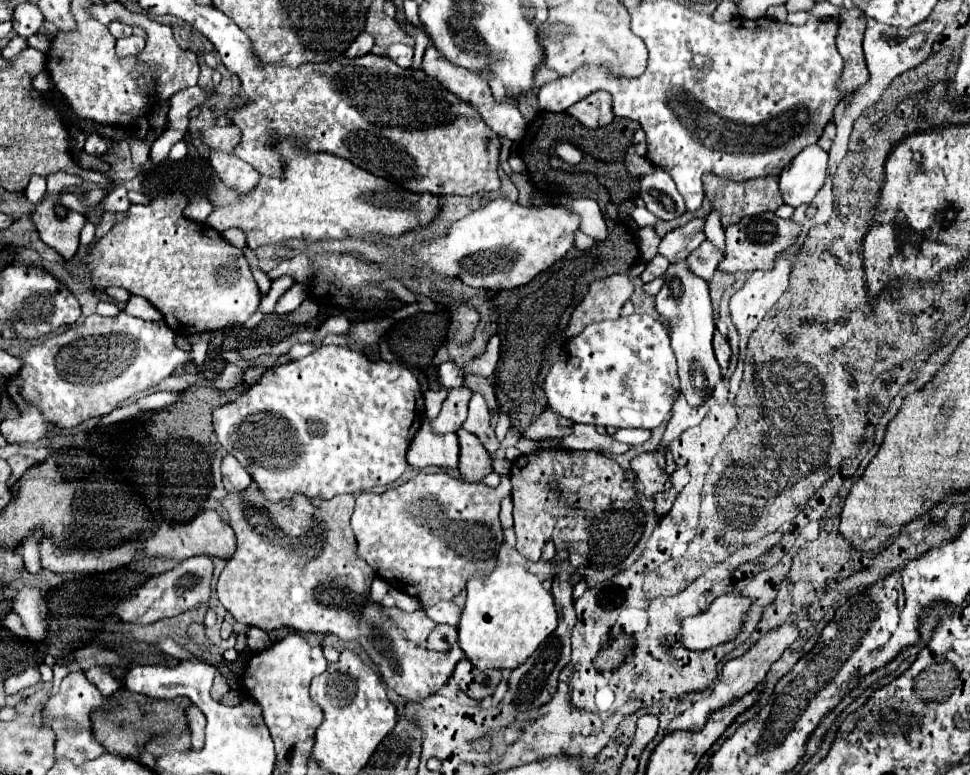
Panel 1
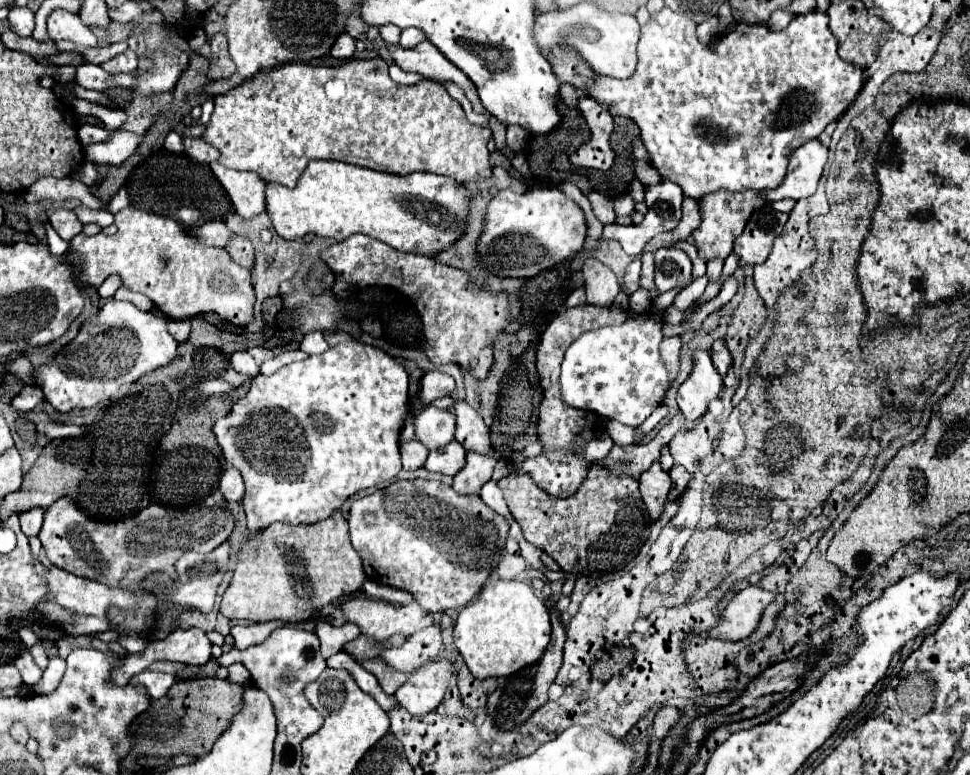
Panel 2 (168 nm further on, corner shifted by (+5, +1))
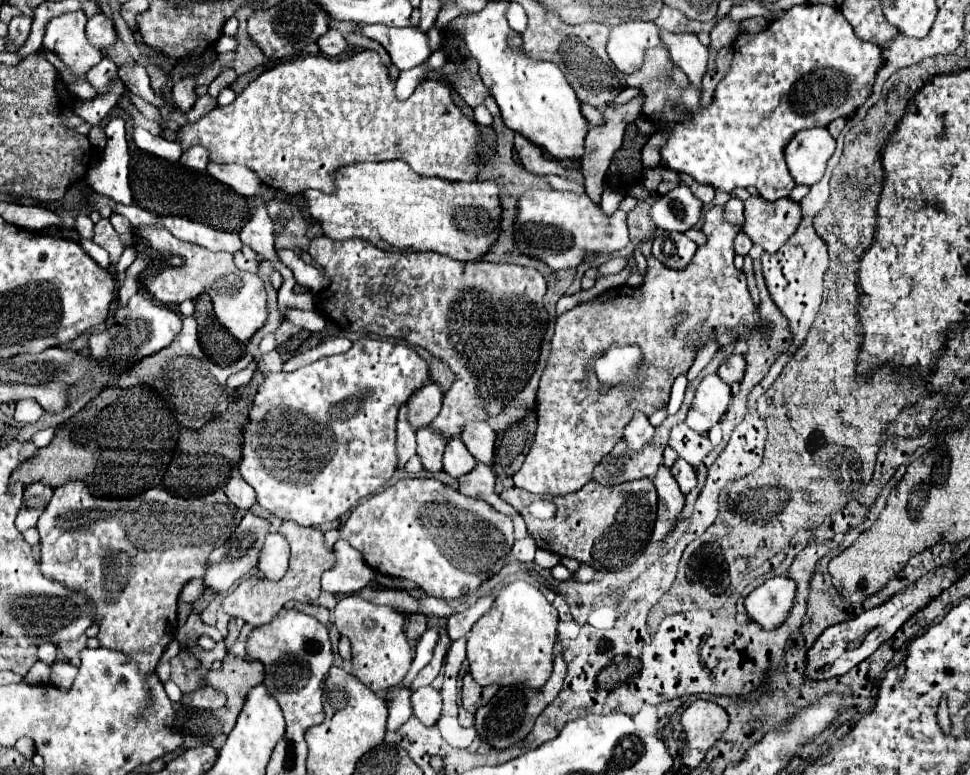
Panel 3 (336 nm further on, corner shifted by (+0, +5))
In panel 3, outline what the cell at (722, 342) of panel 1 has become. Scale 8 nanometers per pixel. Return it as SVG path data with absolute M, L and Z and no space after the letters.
M730 355L728 361L720 365L718 375L720 375L720 379L724 379L724 383L732 385L732 383L738 383L738 381L744 377L744 369L746 369L744 357L740 357L740 355Z

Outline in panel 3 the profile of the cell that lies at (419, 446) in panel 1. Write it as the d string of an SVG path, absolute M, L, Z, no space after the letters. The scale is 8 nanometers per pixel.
M460 437L450 439L444 449L444 471L458 479L458 477L470 473L474 467L476 467L476 459L464 447Z

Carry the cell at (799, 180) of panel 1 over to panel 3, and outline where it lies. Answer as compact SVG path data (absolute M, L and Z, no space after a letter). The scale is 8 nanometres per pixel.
M826 127L800 131L786 147L786 163L798 185L814 185L822 179L826 161L836 147Z

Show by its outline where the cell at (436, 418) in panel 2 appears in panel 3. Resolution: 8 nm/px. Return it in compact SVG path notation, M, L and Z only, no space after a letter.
M422 427L418 433L418 457L422 459L422 467L426 471L438 473L442 471L442 453L446 447L446 439L442 439L438 433L432 433L428 427Z

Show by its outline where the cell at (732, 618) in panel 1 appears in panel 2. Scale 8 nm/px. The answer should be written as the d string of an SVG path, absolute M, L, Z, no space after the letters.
M747 587L739 591L721 611L719 623L711 629L709 635L715 635L715 639L723 641L741 641L749 637L767 607L775 599L773 593L761 589L761 587Z

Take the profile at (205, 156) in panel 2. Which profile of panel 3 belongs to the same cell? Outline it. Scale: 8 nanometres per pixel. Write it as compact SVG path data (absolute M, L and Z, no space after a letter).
M192 147L188 151L182 153L180 157L180 163L192 171L198 171L198 173L204 173L206 171L206 165L208 165L208 151L204 147Z

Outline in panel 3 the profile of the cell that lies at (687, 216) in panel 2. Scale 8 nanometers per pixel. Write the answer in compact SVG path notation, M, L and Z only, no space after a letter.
M682 175L680 179L682 179L682 183L684 183L686 187L690 187L690 191L692 191L702 203L710 203L710 201L714 199L714 187L708 187L708 185L704 185L704 183L696 183L690 175Z

